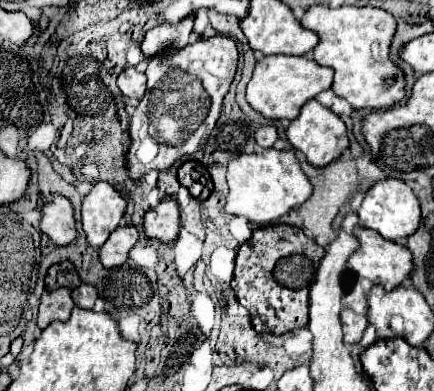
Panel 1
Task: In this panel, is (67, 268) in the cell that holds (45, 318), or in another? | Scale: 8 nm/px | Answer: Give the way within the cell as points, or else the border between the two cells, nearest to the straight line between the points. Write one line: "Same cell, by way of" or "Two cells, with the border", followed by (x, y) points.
Two cells, with the border (46, 291), (54, 292), (55, 290), (59, 290), (59, 288), (67, 288), (67, 290), (70, 291)

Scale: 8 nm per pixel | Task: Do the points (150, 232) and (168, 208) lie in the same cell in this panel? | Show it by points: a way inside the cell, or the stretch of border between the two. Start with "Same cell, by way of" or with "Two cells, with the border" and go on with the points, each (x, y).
Same cell, by way of (163, 219)

